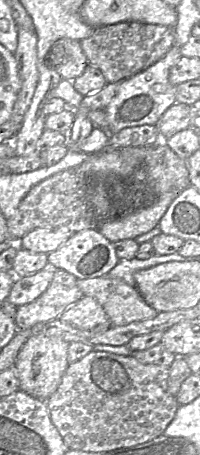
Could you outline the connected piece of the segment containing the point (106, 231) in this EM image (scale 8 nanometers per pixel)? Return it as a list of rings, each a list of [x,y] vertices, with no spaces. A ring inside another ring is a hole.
[[[166,192],[149,207],[106,221],[100,226],[99,231],[112,243],[136,239],[158,227],[160,220],[178,195]]]

